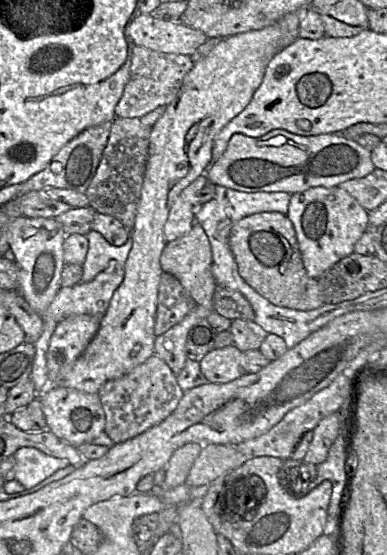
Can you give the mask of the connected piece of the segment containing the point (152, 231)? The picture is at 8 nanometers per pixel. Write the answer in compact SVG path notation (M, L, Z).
M279 19L262 29L223 38L185 76L178 94L151 130L124 280L101 317L96 335L61 381L52 386L98 393L107 381L124 376L154 354L158 287L163 273L160 257L167 243L164 225L169 211L180 193L211 165L215 138L250 102L268 63L280 51L281 36Z

